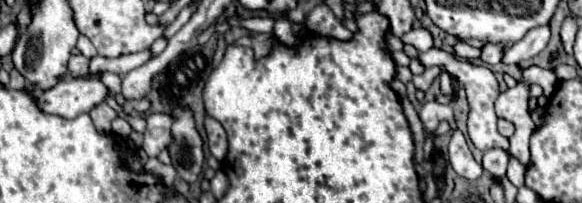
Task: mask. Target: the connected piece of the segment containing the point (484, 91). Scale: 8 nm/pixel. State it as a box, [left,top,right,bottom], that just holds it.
[404,45,508,151]

